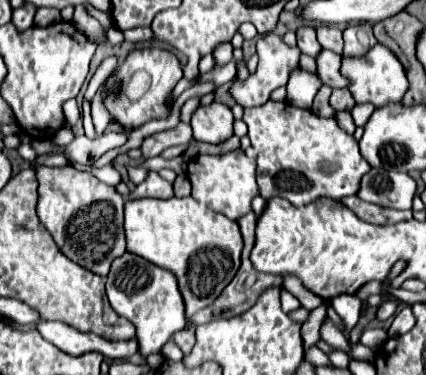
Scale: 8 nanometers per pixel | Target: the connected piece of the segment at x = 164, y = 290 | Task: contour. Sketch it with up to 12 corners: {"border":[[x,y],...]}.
{"border":[[129,252],[111,264],[107,298],[159,352],[187,324],[177,278]]}

